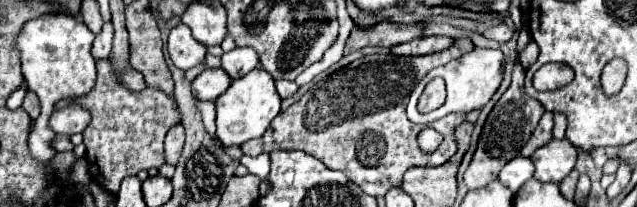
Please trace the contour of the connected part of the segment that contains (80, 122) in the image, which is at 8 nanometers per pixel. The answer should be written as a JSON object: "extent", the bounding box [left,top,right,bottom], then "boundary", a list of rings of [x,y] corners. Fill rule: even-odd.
{"extent":[50,105,90,135],"boundary":[[[70,105],[64,109],[58,109],[50,117],[50,129],[54,133],[64,133],[64,135],[74,135],[82,133],[90,123],[90,115],[86,109],[78,105]]]}

